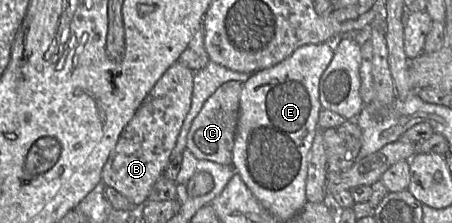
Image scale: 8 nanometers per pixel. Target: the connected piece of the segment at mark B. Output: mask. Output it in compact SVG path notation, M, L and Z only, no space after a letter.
M178 61L161 76L122 130L105 162L101 183L124 195L136 206L144 206L155 182L171 160L184 119L190 109L194 72Z

